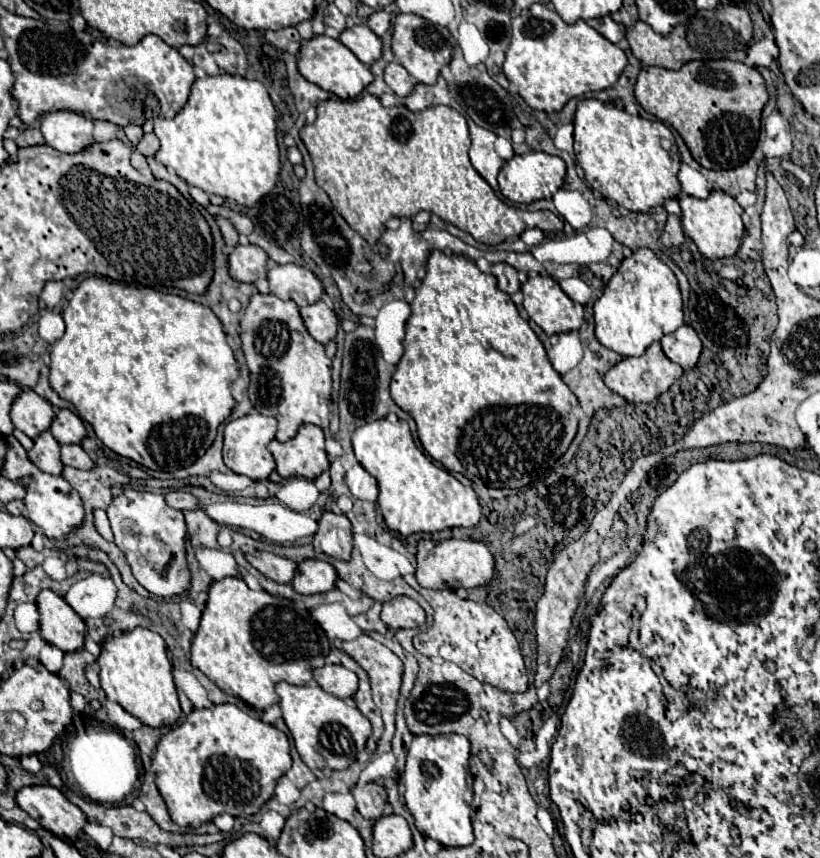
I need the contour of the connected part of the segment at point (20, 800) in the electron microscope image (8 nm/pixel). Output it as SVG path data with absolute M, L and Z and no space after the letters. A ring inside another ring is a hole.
M24 786L16 792L16 804L50 832L74 840L86 816L54 786Z

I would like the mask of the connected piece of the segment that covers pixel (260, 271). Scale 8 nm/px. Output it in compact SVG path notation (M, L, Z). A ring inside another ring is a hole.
M236 244L228 254L228 272L238 282L266 278L266 252L254 244Z

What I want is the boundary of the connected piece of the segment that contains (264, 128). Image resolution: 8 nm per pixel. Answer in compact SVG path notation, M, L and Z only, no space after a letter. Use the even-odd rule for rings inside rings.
M230 74L198 78L192 84L188 104L172 120L154 120L154 134L160 140L160 150L154 154L154 160L172 168L190 186L198 186L208 194L236 200L240 206L254 206L262 196L272 192L278 182L280 152L276 144L276 110L268 90L258 80Z

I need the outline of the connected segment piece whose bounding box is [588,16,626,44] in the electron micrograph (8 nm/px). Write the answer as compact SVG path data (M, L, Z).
M610 16L592 18L592 20L588 20L588 26L592 26L594 30L598 30L604 38L608 38L608 40L614 42L614 44L618 44L618 42L624 38L624 34L626 34L624 26L622 26L622 24L616 24Z

